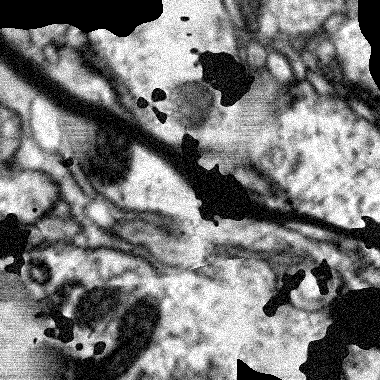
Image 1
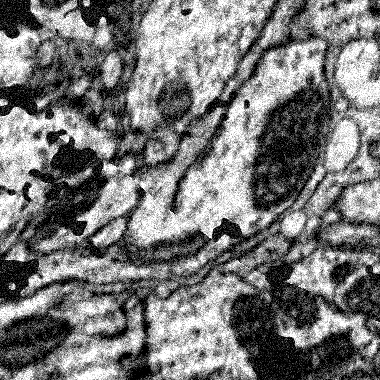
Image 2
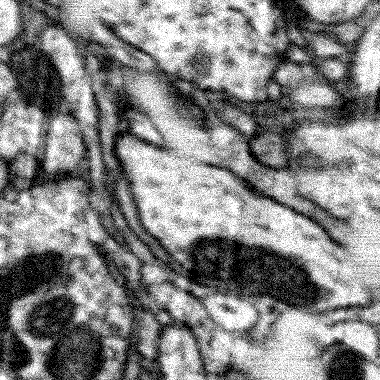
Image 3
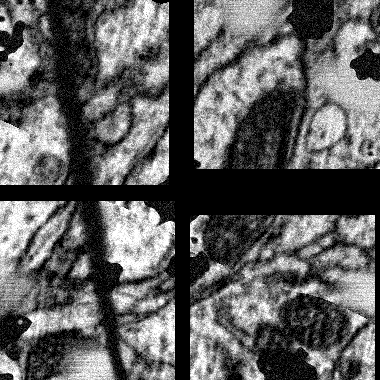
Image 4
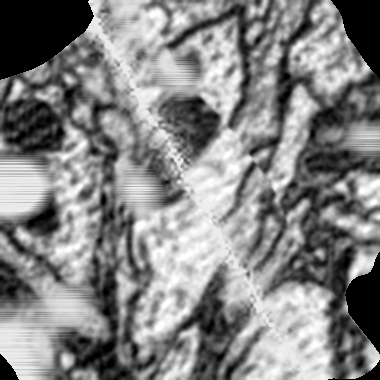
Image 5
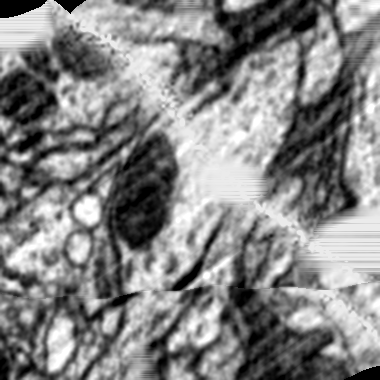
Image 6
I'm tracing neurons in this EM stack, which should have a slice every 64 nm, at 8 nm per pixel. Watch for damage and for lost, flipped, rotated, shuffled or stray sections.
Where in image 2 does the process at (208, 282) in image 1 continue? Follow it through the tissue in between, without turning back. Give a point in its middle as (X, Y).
(301, 302)

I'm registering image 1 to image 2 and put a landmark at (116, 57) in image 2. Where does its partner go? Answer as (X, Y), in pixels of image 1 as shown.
(254, 51)

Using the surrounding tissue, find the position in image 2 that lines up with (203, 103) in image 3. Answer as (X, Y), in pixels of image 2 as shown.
(76, 179)

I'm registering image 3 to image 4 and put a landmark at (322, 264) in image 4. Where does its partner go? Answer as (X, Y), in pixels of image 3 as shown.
(140, 325)

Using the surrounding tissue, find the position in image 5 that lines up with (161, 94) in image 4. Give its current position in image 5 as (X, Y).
(261, 113)

